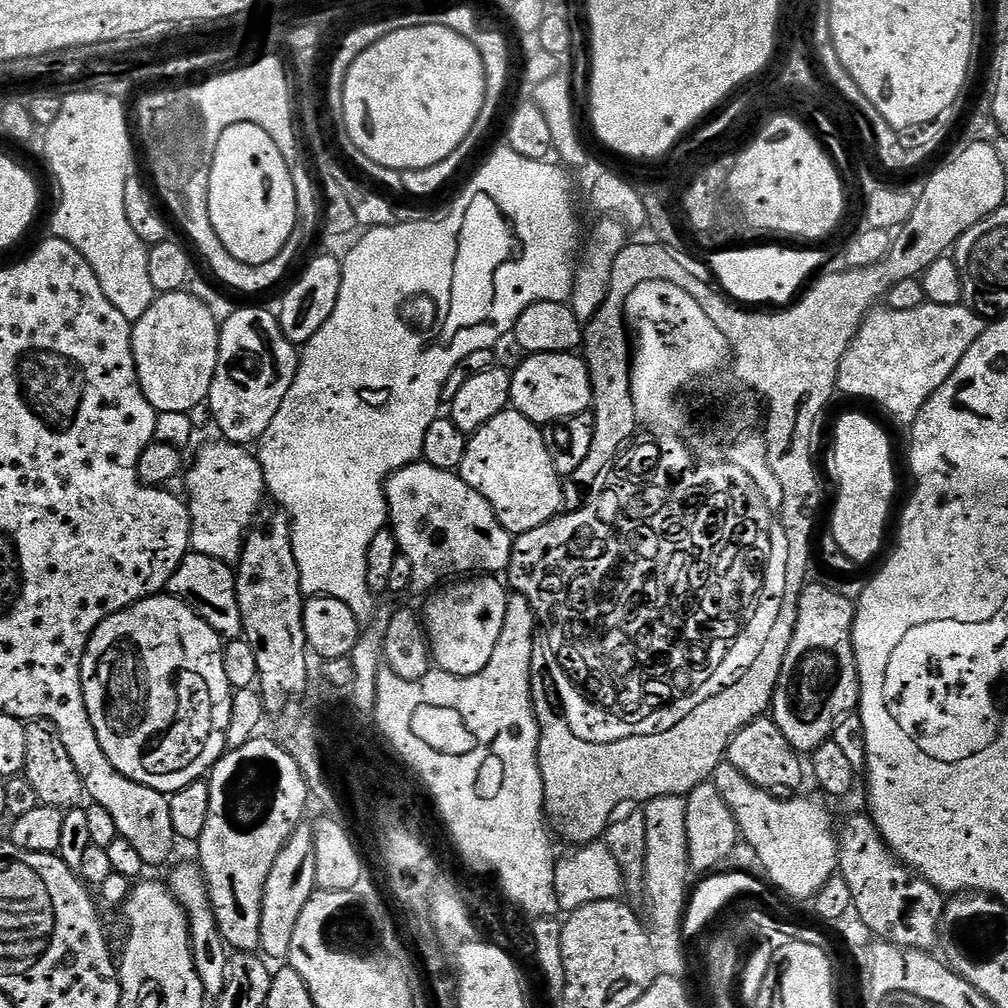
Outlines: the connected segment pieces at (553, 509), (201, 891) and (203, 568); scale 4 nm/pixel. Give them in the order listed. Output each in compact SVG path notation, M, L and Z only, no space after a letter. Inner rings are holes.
M505 410L490 418L477 432L467 437L468 445L462 454L458 475L469 484L494 510L498 522L504 529L518 537L524 532L549 523L559 516L566 501L566 489L562 477L556 472L552 461L553 449L548 449L549 441L539 427L527 420L521 412Z
M199 863L180 864L166 877L166 883L168 891L184 907L184 913L188 916L188 933L192 939L194 966L198 970L198 978L202 978L205 997L219 998L226 982L230 952L220 936L218 922L214 918L214 910L210 902L208 884L204 880L204 873L200 871Z
M192 552L184 557L170 578L167 591L193 608L225 641L235 640L243 633L242 610L238 610L236 574L225 561L203 556L201 552Z

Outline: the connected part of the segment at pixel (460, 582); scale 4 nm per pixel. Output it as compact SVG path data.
M492 574L457 579L444 586L449 588L441 587L425 606L422 623L428 633L428 647L432 650L435 667L439 671L449 672L451 676L476 676L486 670L490 658L494 658L494 646L498 646L498 638L506 622L509 597L505 585L500 585L496 580L499 579Z

